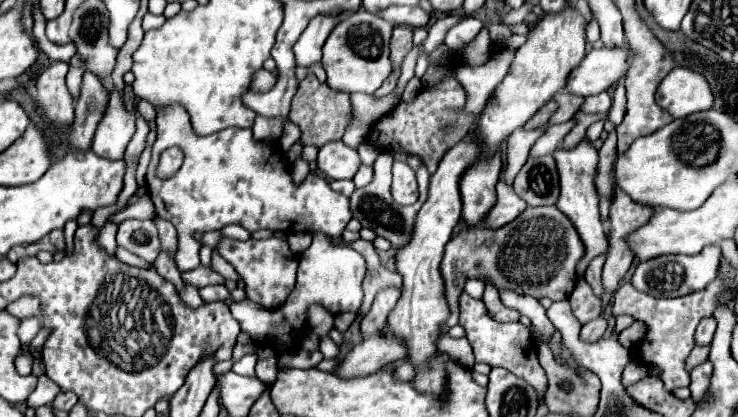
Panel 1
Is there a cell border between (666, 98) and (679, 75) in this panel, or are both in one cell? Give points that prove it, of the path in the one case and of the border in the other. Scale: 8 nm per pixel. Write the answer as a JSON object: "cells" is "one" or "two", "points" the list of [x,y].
{"cells":"one","points":[[676,89]]}

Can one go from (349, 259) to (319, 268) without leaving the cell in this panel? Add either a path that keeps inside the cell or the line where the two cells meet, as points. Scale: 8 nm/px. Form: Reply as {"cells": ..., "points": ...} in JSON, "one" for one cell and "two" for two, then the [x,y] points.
{"cells":"one","points":[[334,262]]}

